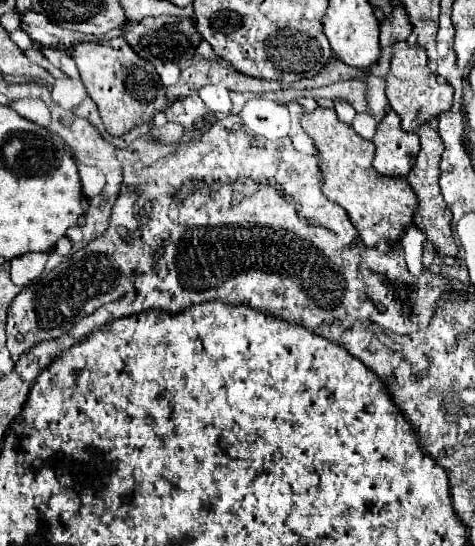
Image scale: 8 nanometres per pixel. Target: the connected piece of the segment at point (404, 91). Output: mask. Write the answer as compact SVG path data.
M407 42L393 44L393 58L387 74L385 94L389 98L391 108L401 116L401 128L405 132L417 132L419 124L437 118L441 112L447 112L453 104L453 88L447 82L439 84L437 76L429 70L425 48L409 46Z

